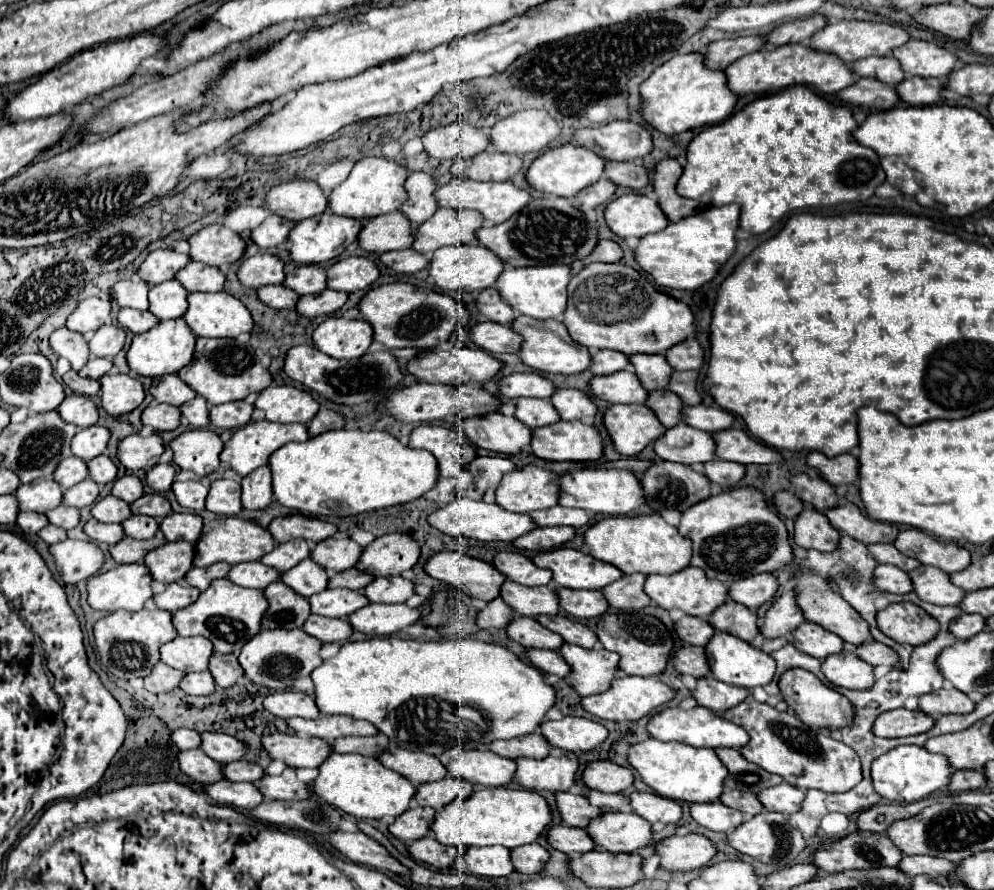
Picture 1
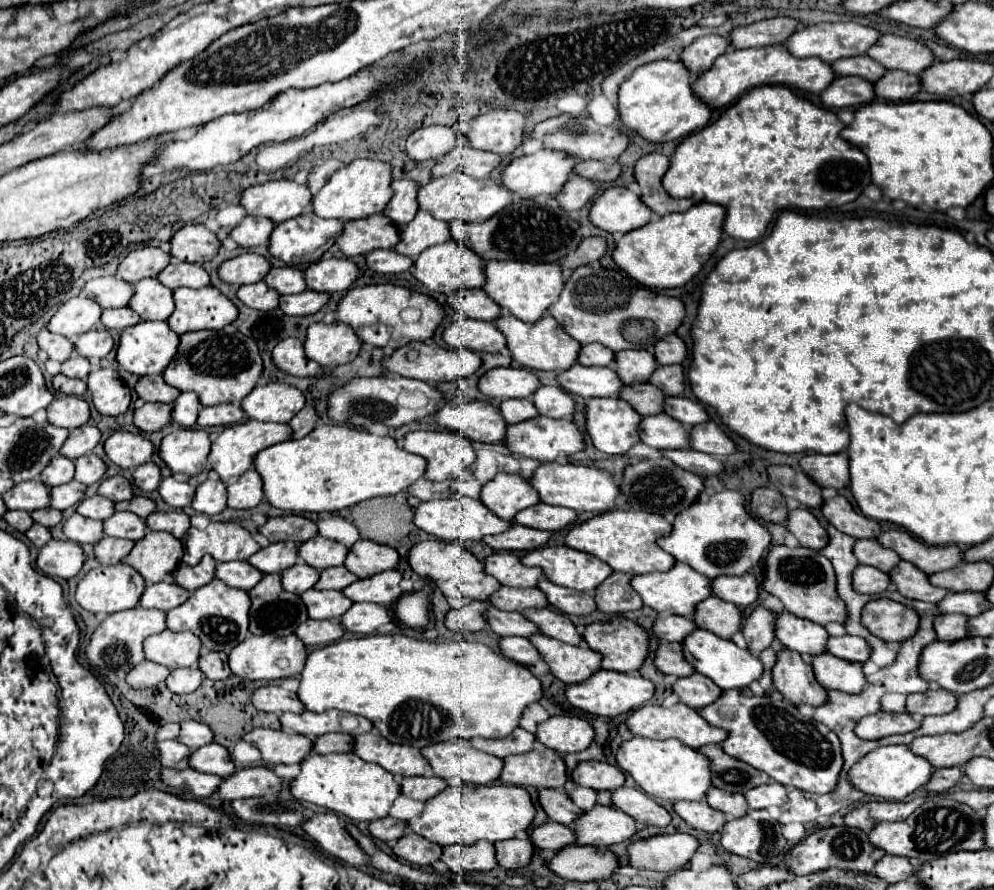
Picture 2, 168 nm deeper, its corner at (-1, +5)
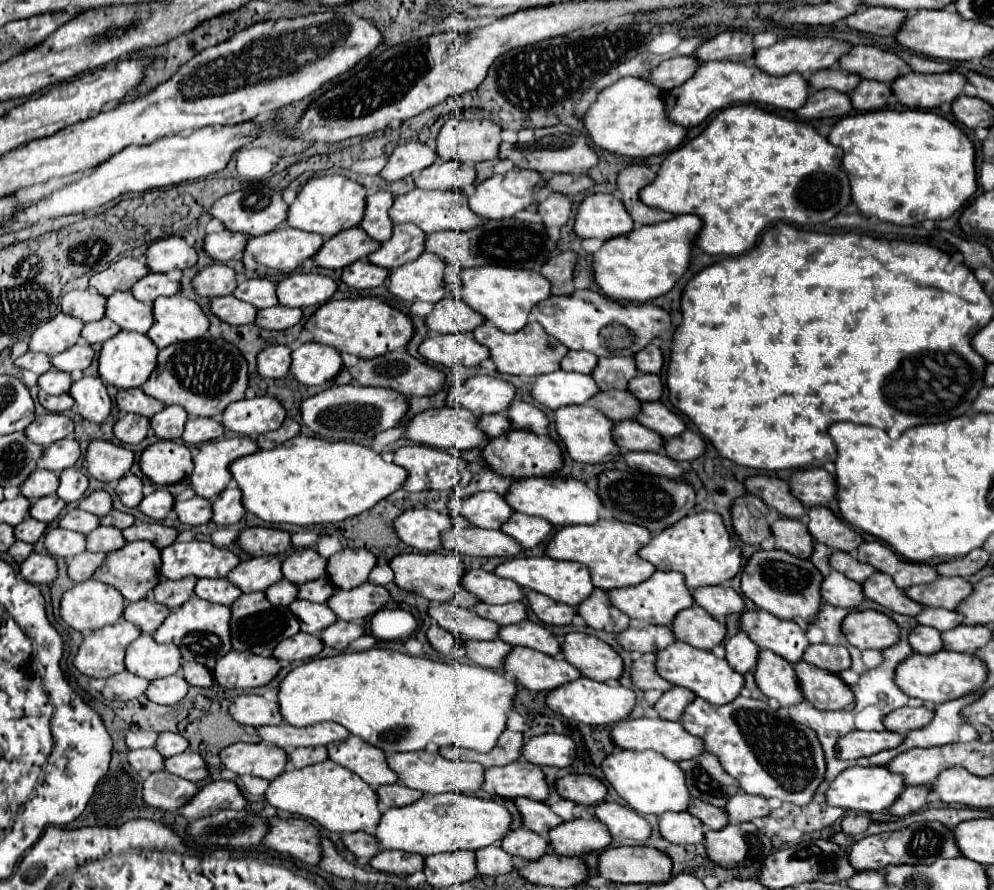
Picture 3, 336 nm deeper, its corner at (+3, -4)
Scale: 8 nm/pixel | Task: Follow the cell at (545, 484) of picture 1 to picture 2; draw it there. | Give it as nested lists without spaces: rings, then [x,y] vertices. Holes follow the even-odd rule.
[[[501,473],[483,485],[479,501],[499,519],[513,521],[515,513],[535,505],[539,497],[535,497],[535,489],[521,477],[507,477],[507,473]]]

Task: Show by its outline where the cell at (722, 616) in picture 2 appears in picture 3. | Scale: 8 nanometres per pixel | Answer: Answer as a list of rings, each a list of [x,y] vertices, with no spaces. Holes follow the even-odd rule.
[[[691,606],[683,612],[679,612],[675,616],[671,628],[673,628],[677,640],[687,642],[695,648],[703,648],[703,650],[711,650],[717,644],[721,644],[727,634],[725,622],[715,620],[701,606]]]

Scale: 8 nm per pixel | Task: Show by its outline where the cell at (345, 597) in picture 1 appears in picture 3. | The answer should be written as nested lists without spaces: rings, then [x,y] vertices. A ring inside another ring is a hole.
[[[295,600],[289,608],[297,616],[301,624],[301,632],[307,632],[307,634],[319,634],[321,630],[337,622],[335,614],[331,614],[331,608],[327,604]]]

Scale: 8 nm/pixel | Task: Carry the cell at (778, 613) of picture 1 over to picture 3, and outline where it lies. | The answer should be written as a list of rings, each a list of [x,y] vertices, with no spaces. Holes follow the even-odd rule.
[[[739,632],[735,634],[727,644],[725,644],[725,650],[727,650],[727,662],[741,674],[749,672],[755,668],[757,664],[757,656],[759,656],[759,648],[755,646],[755,642],[749,642],[747,638],[747,632]]]

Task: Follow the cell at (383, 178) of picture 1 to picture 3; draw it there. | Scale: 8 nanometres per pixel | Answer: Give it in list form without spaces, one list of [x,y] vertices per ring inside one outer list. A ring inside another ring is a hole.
[[[341,174],[323,176],[323,178],[309,180],[303,186],[303,190],[297,194],[295,202],[289,206],[287,222],[293,228],[317,232],[327,240],[341,230],[359,226],[359,222],[363,220],[365,208],[367,208],[367,190],[359,182],[355,182],[347,176],[341,176]]]

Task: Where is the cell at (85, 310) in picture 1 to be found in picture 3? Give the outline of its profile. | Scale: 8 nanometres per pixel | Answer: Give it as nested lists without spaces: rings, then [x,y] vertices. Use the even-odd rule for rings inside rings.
[[[59,312],[55,318],[41,324],[31,334],[29,348],[33,352],[45,352],[49,356],[61,354],[63,350],[67,350],[69,346],[73,346],[81,340],[83,326],[85,326],[85,322],[79,322],[79,320]]]

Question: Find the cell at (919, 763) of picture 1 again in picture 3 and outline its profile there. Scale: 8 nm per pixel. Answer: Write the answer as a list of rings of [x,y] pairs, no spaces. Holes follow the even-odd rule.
[[[851,766],[833,780],[831,788],[827,790],[827,802],[831,806],[857,812],[883,812],[891,808],[891,804],[901,796],[905,788],[905,778],[901,774],[891,772],[887,766]]]

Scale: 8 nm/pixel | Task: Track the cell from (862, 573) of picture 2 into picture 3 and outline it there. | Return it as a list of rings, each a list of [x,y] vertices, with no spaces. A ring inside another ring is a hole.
[[[835,570],[829,576],[825,576],[821,586],[821,596],[827,604],[843,608],[857,608],[865,600],[863,586]]]

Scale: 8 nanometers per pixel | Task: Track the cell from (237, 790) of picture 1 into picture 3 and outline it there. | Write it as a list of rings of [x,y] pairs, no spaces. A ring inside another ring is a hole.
[[[167,770],[153,772],[143,782],[143,800],[161,810],[179,810],[189,798],[197,794],[199,786],[175,774],[167,774]]]

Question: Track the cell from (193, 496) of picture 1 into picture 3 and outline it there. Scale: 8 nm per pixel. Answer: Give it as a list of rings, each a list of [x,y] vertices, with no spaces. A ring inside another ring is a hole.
[[[157,488],[153,494],[149,494],[141,500],[139,510],[153,520],[163,520],[173,510],[173,504],[175,504],[173,494],[167,492],[165,488]]]

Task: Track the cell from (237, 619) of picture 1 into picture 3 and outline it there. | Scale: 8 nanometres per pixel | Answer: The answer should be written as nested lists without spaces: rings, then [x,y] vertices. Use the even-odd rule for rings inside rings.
[[[191,596],[181,608],[171,610],[171,614],[165,618],[165,622],[155,630],[155,640],[165,644],[173,642],[179,646],[183,660],[195,660],[209,670],[215,668],[215,662],[231,652],[231,608],[229,606],[215,606],[213,602],[203,602],[203,598]]]

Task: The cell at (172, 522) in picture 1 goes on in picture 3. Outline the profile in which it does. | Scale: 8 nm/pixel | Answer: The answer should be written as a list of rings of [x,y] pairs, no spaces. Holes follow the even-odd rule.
[[[141,522],[141,524],[133,524],[129,528],[123,530],[123,536],[127,542],[133,542],[133,540],[149,540],[153,542],[159,550],[161,548],[167,548],[175,542],[177,538],[177,530],[171,528],[171,526],[165,526],[165,524],[159,524],[159,522]]]

